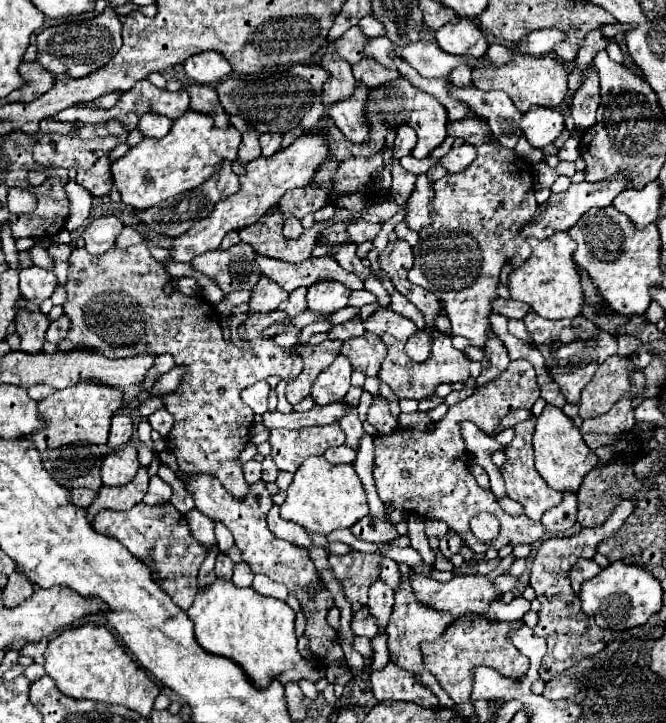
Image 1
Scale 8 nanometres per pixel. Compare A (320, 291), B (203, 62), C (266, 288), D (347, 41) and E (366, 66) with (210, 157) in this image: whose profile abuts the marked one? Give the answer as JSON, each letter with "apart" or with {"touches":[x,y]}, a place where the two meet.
{"A":"apart","B":"apart","C":"apart","D":"apart","E":"apart"}

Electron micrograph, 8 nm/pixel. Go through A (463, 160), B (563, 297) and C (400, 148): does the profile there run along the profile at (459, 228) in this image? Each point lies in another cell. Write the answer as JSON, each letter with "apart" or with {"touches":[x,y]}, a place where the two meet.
{"A":{"touches":[471,162]},"B":{"touches":[528,257]},"C":"apart"}

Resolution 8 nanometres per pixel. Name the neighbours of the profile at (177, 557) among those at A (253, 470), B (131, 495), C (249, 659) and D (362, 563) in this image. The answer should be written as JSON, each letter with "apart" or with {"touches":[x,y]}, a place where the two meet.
{"A":"apart","B":{"touches":[114,509]},"C":{"touches":[193,599]},"D":"apart"}

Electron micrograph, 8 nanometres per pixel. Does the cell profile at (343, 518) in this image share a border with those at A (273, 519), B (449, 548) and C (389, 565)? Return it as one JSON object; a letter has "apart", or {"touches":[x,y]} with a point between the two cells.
{"A":{"touches":[289,520]},"B":"apart","C":"apart"}

